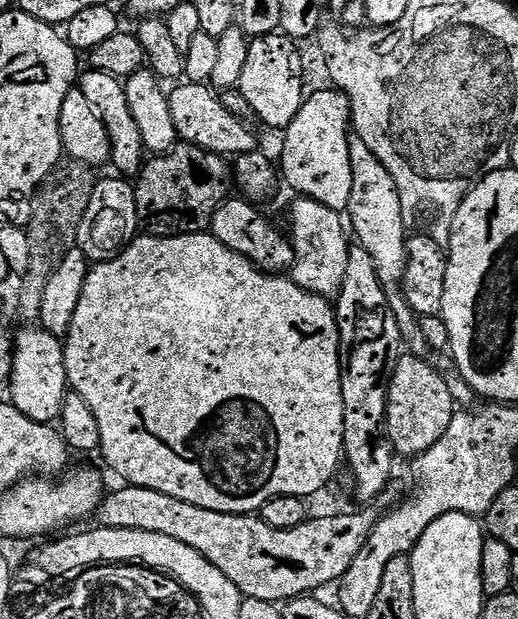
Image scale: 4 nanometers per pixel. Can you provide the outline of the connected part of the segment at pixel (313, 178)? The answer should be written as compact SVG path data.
M339 89L333 91L316 91L307 96L303 105L298 109L298 117L283 132L284 152L278 157L278 167L282 172L285 184L296 190L297 196L305 199L313 199L330 209L344 213L348 210L350 201L350 145L348 137L352 122L352 106L348 96Z

